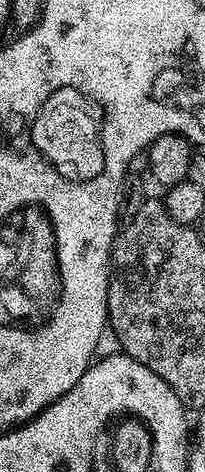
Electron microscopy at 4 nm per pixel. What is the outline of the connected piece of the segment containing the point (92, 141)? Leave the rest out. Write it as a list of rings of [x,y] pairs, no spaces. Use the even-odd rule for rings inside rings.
[[[56,94],[48,106],[44,106],[44,114],[40,114],[40,122],[30,128],[32,144],[36,150],[44,150],[64,174],[76,174],[76,182],[88,182],[88,174],[96,174],[100,170],[100,146],[96,146],[96,117],[84,98],[76,94]]]

